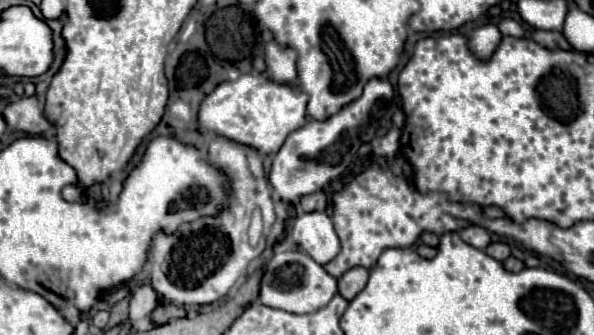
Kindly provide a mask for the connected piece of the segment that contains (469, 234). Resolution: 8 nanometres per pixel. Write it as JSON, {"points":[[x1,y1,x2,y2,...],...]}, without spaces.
{"points":[[468,226,468,228,460,230,458,234,464,242,468,242,470,246,474,246,478,250,486,250,488,244,490,244,490,234,480,226]]}

